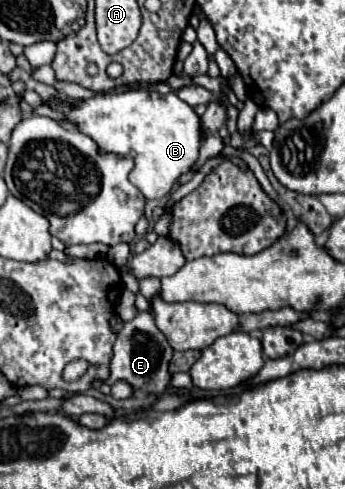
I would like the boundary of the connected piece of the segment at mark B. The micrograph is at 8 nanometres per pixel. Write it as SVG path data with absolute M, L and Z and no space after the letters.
M128 91L128 93L118 93L118 95L98 95L92 99L84 99L76 105L68 103L58 103L58 101L48 101L50 107L64 111L72 121L78 123L78 129L86 135L90 135L102 151L110 151L116 155L126 155L134 159L134 171L130 173L130 183L136 185L146 199L160 199L172 191L172 185L178 181L180 175L188 173L190 167L198 159L198 149L204 139L202 131L202 121L200 115L184 103L176 93L160 95L156 91Z

